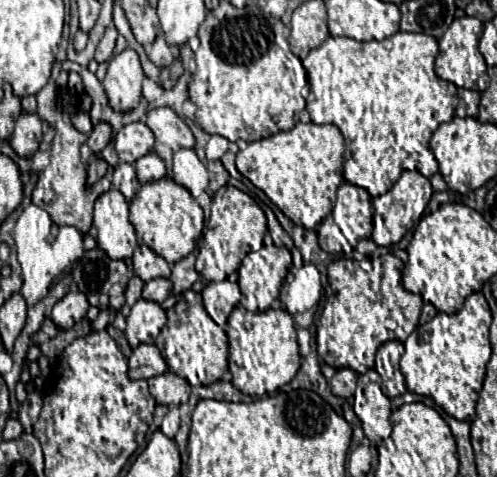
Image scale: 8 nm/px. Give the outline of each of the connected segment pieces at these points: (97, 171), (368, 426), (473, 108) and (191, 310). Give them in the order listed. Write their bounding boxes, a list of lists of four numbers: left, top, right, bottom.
[[86,160,108,188],[352,374,392,446],[456,88,478,116],[155,290,228,387]]

